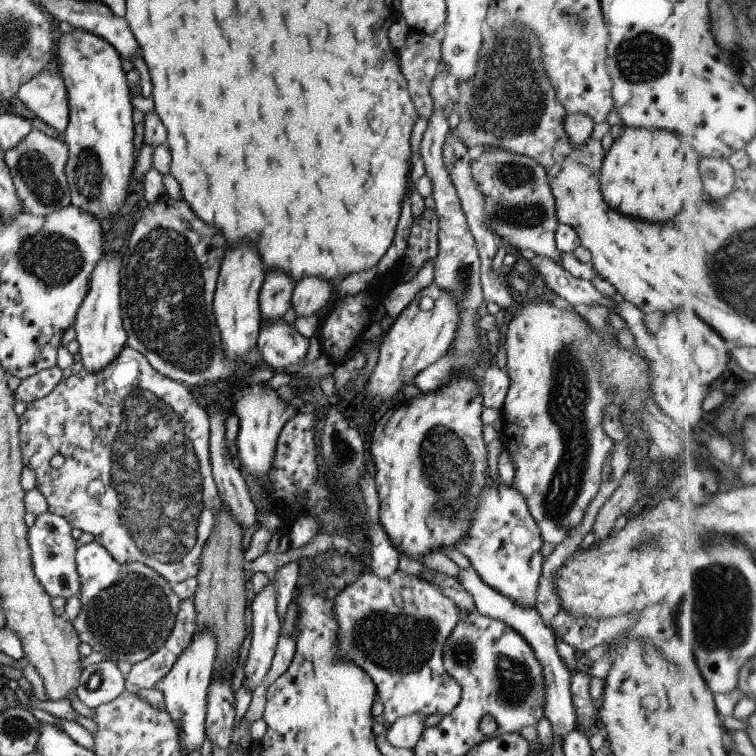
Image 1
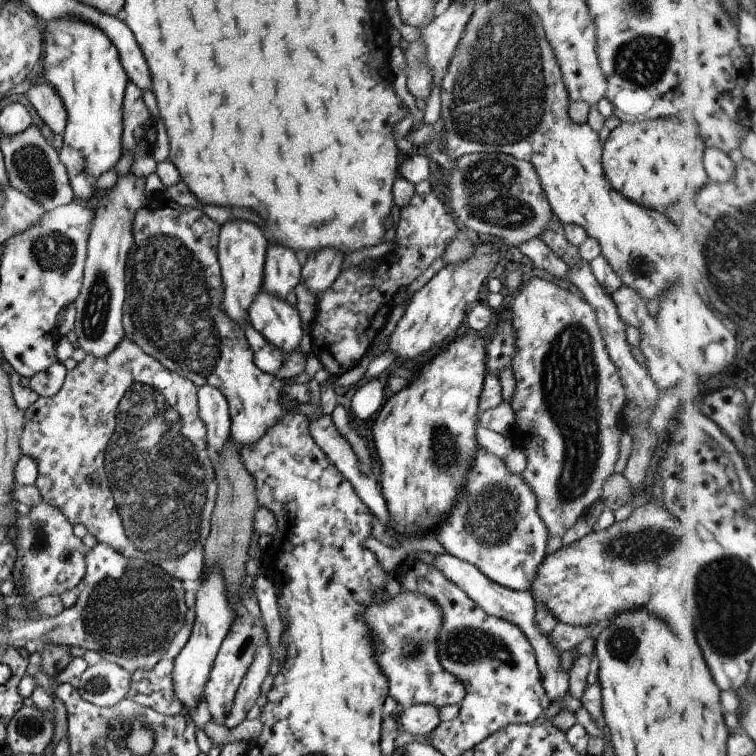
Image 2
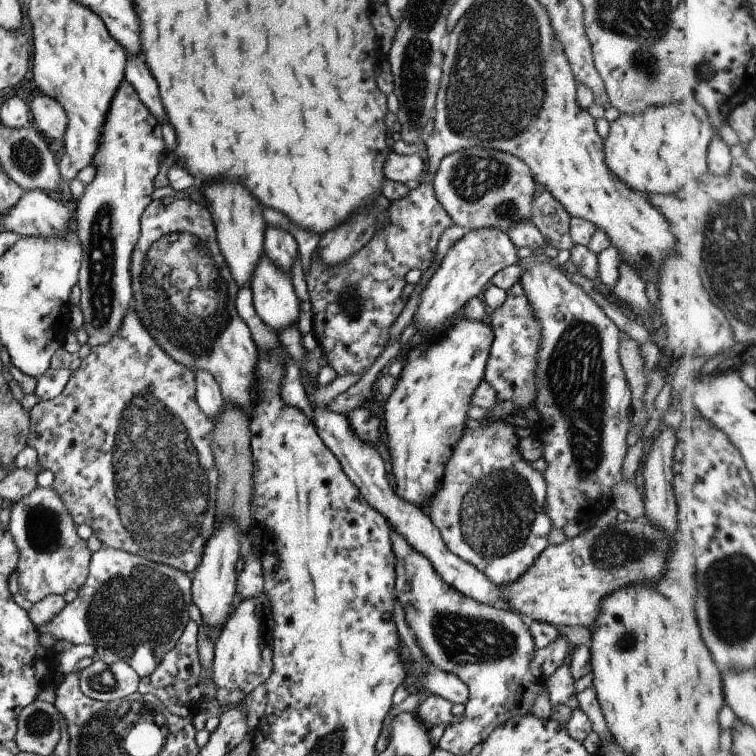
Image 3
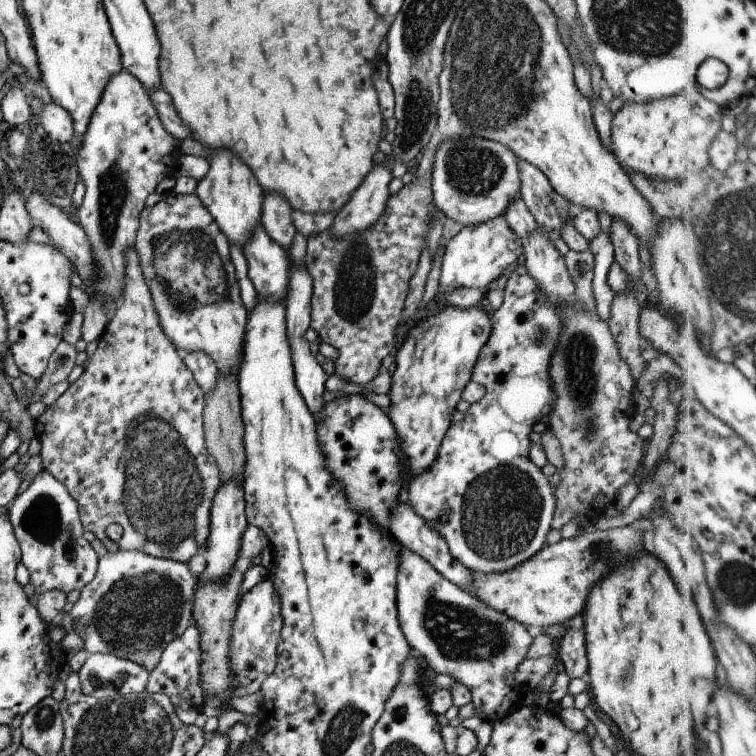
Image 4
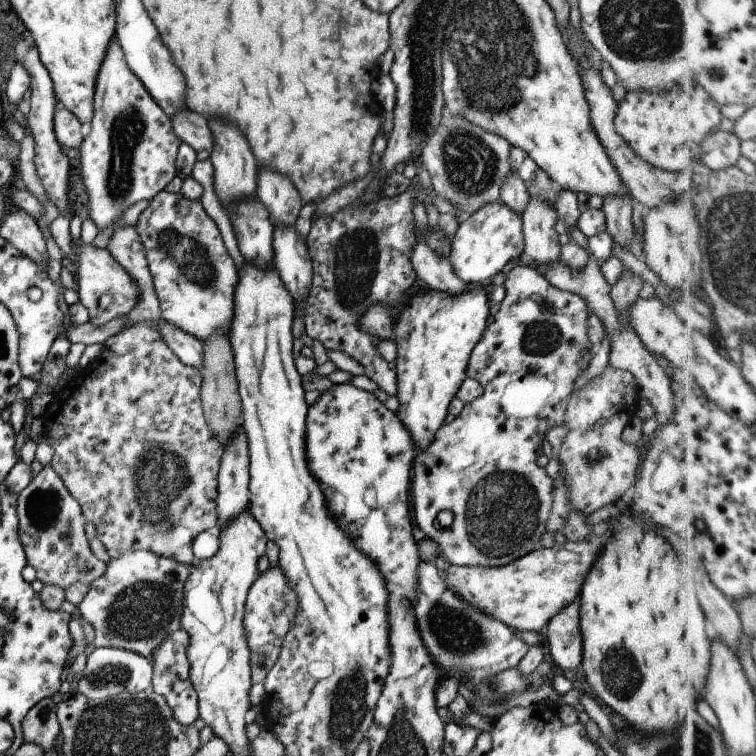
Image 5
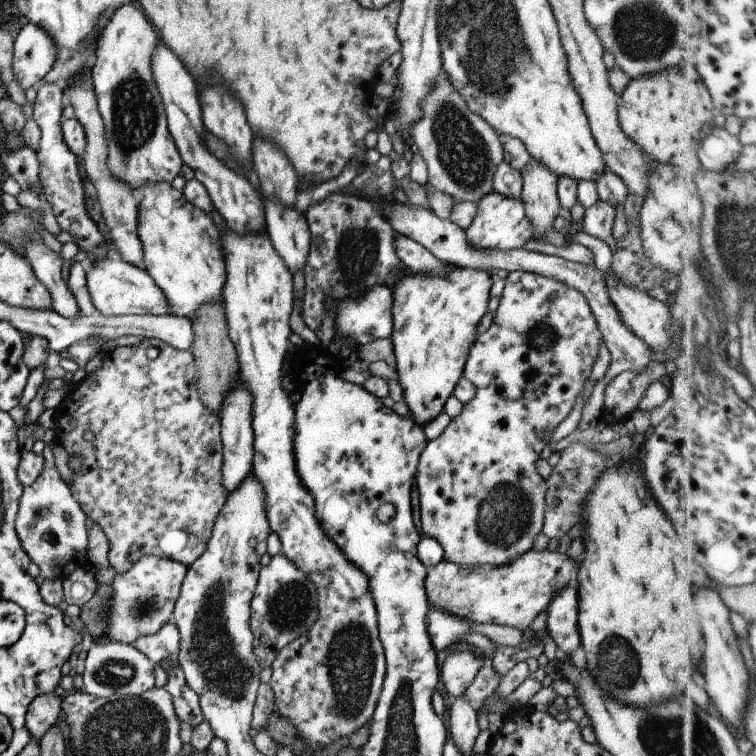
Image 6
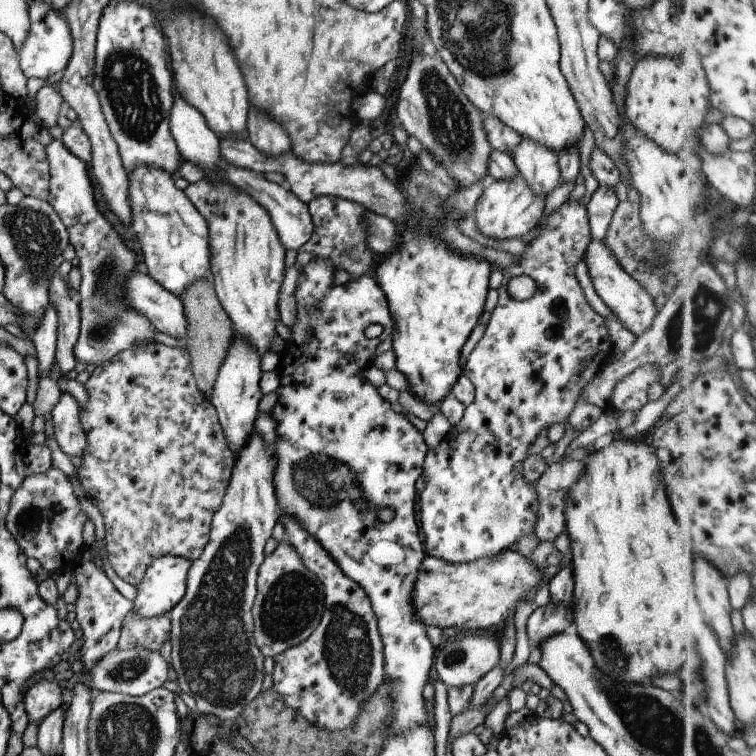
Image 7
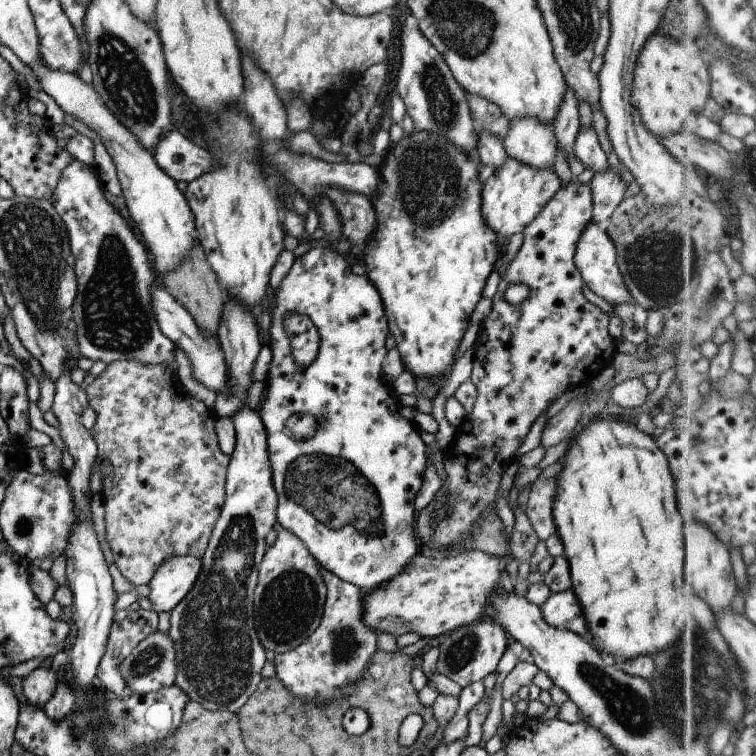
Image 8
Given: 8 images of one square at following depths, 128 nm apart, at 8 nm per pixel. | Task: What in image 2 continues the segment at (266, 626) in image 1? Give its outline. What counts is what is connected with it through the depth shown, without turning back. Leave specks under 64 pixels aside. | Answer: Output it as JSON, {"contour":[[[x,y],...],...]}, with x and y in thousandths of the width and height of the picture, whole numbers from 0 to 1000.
{"contour":[[[352,841],[352,848],[339,857],[333,877],[316,906],[304,946],[298,954],[302,964],[316,960],[325,951],[328,942],[343,929],[347,905],[357,889],[360,866],[360,857]]]}

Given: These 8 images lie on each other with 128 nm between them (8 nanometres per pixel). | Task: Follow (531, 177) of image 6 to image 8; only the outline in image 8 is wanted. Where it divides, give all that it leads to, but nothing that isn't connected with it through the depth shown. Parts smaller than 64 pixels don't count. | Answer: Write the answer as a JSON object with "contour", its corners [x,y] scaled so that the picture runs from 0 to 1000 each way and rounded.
{"contour":[[[702,155],[676,161],[665,193],[673,209],[712,226],[725,226],[733,221],[739,196],[730,165],[716,164]]]}

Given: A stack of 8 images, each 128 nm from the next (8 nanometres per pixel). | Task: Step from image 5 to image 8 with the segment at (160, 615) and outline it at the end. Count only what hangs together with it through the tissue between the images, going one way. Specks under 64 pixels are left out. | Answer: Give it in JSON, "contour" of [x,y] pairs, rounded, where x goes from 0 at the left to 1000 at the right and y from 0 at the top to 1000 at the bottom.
{"contour":[[[233,735],[217,741],[198,767],[200,808],[228,808],[257,776],[266,741],[257,735]]]}

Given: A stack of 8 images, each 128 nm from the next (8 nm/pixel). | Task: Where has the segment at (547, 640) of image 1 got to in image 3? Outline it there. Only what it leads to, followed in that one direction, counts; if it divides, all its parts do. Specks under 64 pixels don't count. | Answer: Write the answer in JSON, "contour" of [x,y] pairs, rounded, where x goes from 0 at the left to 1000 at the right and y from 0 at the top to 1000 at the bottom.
{"contour":[[[413,532],[411,536],[414,537],[413,558],[415,558],[418,570],[429,589],[444,603],[460,634],[478,649],[479,657],[511,685],[520,700],[534,709],[542,724],[549,730],[563,735],[575,757],[594,775],[604,779],[616,790],[624,790],[636,799],[671,806],[673,800],[665,792],[663,778],[646,769],[642,761],[624,746],[595,731],[563,677],[560,673],[553,673],[549,668],[537,665],[522,653],[511,634],[511,619],[508,619],[507,607],[499,598],[499,593],[479,583],[471,575],[459,550],[438,545],[433,542],[433,537],[415,536]]]}

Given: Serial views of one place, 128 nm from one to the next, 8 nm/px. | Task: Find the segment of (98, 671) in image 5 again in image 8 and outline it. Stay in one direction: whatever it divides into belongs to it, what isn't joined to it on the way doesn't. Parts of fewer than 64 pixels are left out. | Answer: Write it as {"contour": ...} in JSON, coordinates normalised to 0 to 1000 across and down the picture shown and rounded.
{"contour":[[[209,833],[204,840],[198,839],[185,849],[173,865],[160,874],[155,886],[167,909],[177,917],[190,919],[231,906],[231,880],[229,848]]]}

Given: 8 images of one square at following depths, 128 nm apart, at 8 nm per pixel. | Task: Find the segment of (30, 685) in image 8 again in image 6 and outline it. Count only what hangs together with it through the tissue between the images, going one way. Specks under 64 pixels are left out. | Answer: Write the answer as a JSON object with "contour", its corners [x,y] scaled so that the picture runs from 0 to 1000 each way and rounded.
{"contour":[[[69,915],[53,918],[37,931],[33,955],[41,979],[52,980],[66,963],[71,962],[71,958],[81,958],[82,925],[74,915]]]}

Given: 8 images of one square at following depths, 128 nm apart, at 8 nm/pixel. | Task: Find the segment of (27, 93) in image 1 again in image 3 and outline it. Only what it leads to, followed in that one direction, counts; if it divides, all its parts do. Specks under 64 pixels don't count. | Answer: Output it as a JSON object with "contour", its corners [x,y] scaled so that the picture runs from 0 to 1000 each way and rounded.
{"contour":[[[49,122],[41,136],[48,171],[58,180],[81,185],[89,172],[89,152],[82,140],[58,123]]]}

